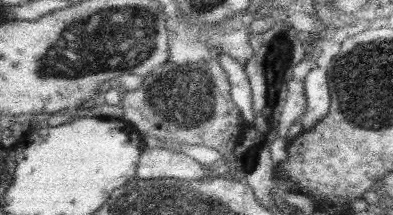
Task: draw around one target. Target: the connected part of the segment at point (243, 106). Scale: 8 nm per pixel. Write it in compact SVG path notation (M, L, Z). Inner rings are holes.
M223 48L218 50L218 52L213 53L213 55L218 56L216 61L227 76L229 94L231 97L230 100L236 105L243 121L246 124L251 125L251 122L253 121L251 91L243 67L235 61L235 58L232 58L223 52Z

